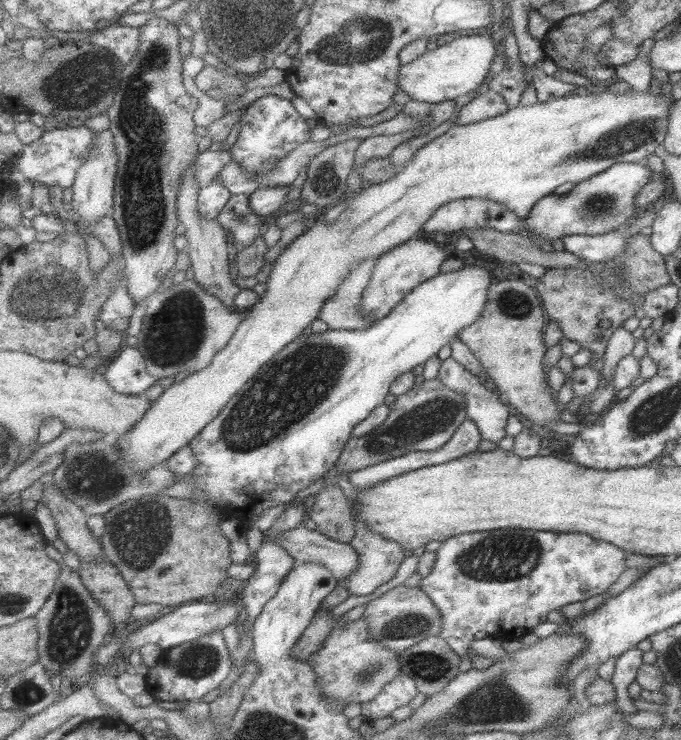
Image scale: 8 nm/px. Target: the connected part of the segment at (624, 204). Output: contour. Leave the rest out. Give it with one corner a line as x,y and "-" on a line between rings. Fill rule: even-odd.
617,162
585,181
575,183
569,192
542,197
523,221
524,228
534,235
536,244
560,240
568,235
596,236
625,226
642,210
635,208
638,191
649,181
651,170
645,162

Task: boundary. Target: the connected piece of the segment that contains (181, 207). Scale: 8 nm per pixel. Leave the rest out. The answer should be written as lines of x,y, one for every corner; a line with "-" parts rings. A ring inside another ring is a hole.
191,161
188,170
183,173
181,187
178,197
178,216
180,224
186,228
185,236
188,240
186,251
190,254
190,261
194,270
194,279
201,283
209,293
213,293
231,309
237,311
235,298
242,292
242,285
235,277
233,266
230,264
229,247
227,240
228,231
218,222
218,220
204,220
200,214
198,203
200,196
200,185
197,183
197,171
195,161

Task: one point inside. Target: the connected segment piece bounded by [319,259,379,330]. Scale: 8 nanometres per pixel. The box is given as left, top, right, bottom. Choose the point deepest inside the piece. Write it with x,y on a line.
343,311

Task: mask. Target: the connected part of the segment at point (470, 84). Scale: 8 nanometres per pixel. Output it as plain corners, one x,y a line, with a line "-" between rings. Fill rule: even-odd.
486,31
463,34
446,45
429,50
423,56
407,65
401,65
399,88
405,90
411,99
419,102
453,102
455,98
477,90
486,82
489,68
499,55
497,46
501,45
500,36

